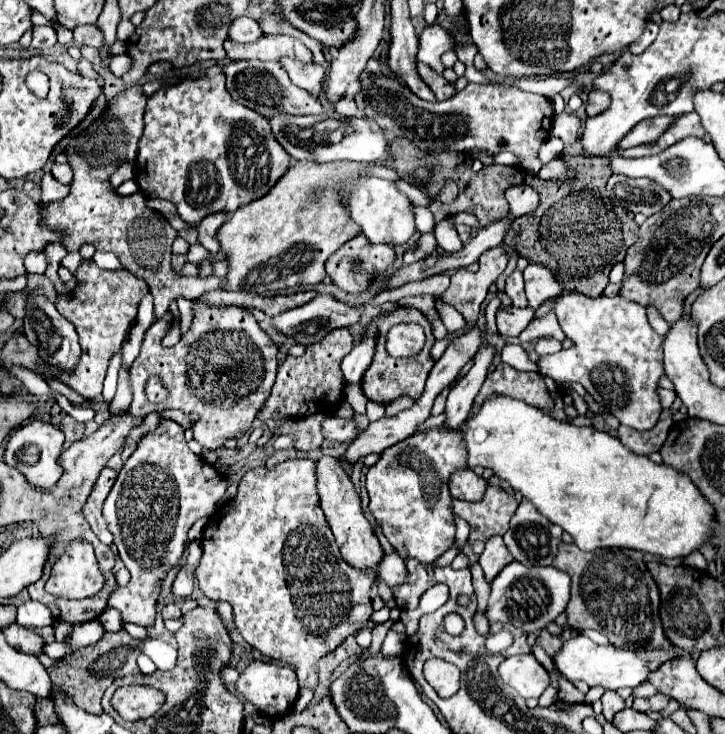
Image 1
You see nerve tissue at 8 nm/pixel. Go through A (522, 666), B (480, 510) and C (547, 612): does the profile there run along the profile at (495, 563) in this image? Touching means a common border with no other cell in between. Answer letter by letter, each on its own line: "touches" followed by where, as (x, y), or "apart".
A: apart
B: touches (487, 540)
C: touches (501, 570)

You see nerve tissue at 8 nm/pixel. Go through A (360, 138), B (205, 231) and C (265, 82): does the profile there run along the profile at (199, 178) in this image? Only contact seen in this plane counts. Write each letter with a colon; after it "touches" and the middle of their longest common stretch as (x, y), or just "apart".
A: touches (279, 143)
B: touches (210, 215)
C: touches (238, 101)

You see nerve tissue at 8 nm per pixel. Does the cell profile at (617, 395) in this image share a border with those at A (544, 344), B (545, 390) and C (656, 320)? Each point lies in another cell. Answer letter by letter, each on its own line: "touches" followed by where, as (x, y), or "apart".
A: touches (551, 353)
B: touches (550, 377)
C: touches (651, 324)

